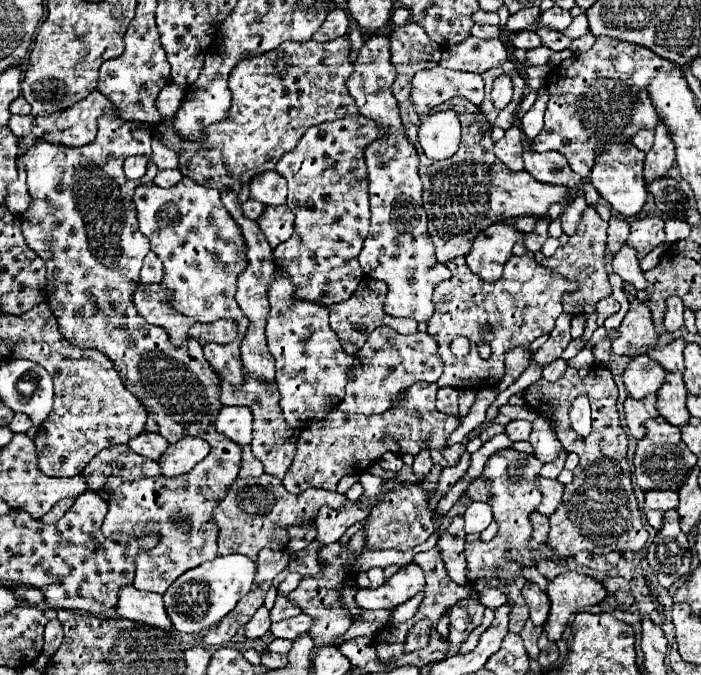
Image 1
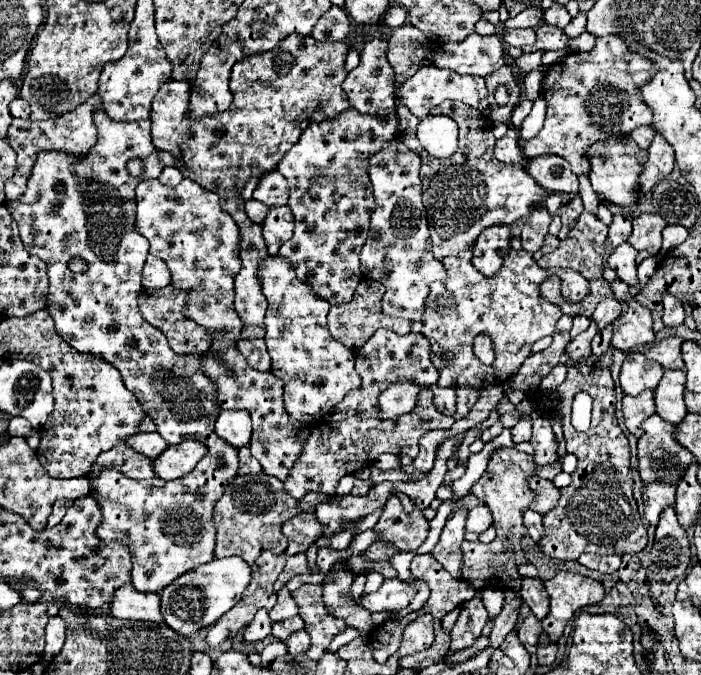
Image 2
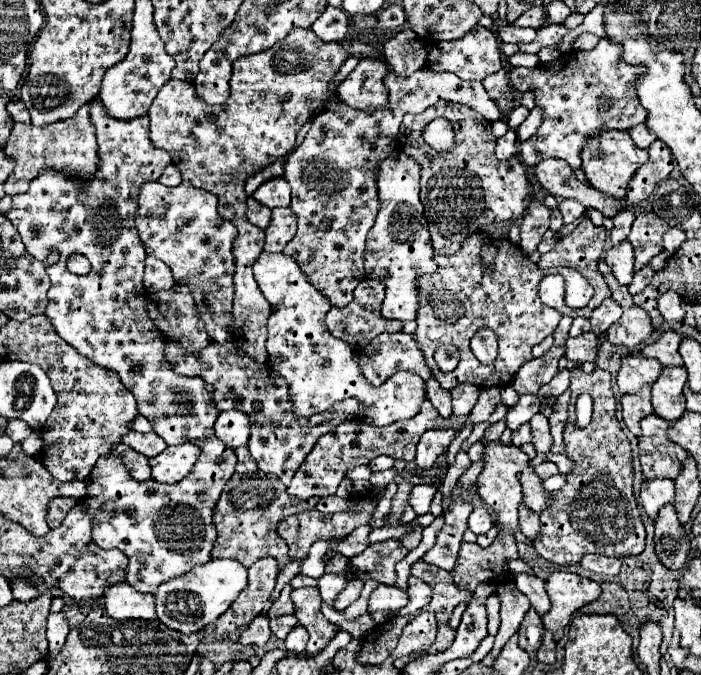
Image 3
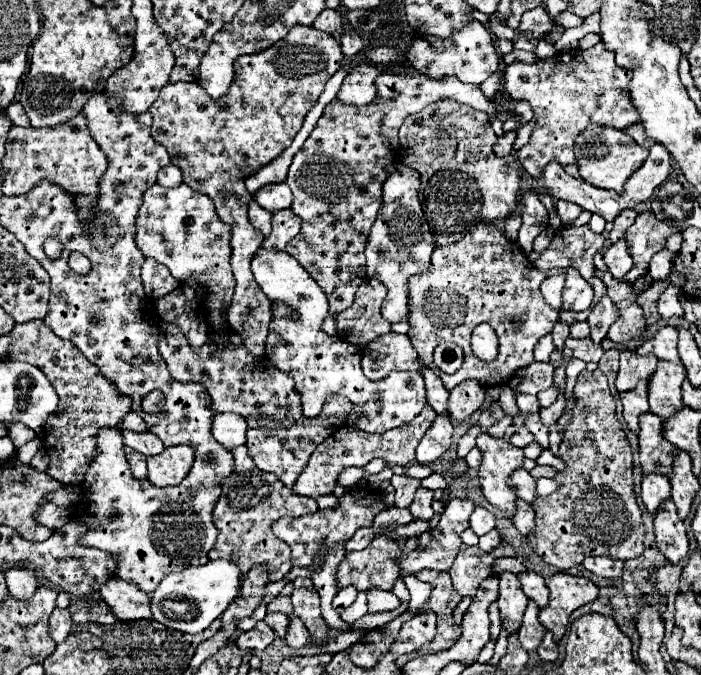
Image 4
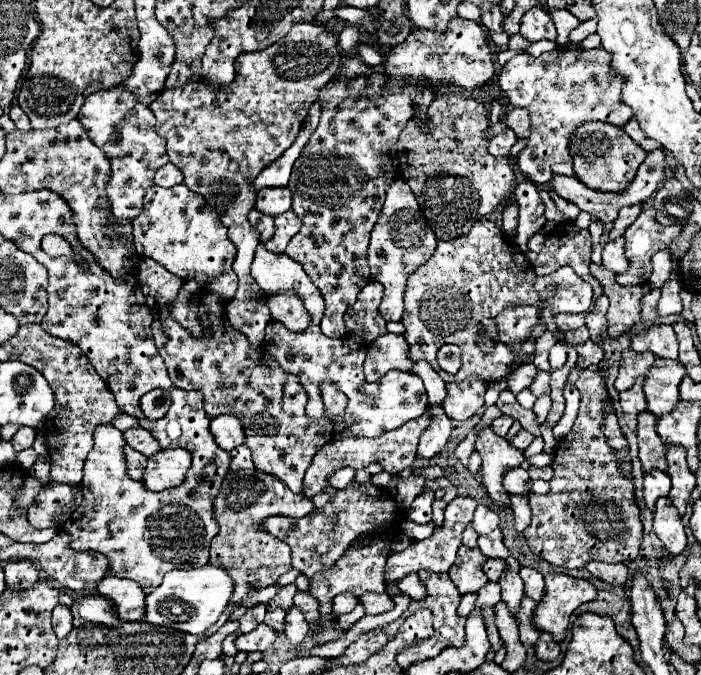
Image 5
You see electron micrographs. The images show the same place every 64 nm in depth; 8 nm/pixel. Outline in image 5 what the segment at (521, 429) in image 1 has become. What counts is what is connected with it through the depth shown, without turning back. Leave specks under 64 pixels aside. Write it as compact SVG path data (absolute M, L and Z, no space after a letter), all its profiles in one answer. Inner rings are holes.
M520 430L510 442L512 442L512 446L514 448L518 448L518 450L526 450L528 448L528 444L534 440L534 436L530 434L530 432L526 432L526 430Z

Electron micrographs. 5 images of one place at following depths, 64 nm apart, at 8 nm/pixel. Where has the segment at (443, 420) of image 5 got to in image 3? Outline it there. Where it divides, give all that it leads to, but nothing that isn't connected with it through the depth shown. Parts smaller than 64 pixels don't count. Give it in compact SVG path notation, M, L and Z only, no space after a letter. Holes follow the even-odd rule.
M436 428L436 430L424 432L424 436L418 442L418 454L416 454L416 460L414 460L416 466L420 470L432 468L434 462L436 462L436 458L442 452L446 452L446 448L454 440L454 436L456 436L456 430L454 428L448 428L448 430Z

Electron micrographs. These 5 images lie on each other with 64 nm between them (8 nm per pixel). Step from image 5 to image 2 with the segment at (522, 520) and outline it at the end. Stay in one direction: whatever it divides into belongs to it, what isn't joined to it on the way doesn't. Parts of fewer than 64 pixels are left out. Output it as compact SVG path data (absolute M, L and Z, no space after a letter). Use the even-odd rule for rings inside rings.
M526 510L526 512L524 512L524 522L526 522L526 528L528 528L528 536L530 536L534 542L540 542L542 536L544 536L542 516L540 516L538 512Z

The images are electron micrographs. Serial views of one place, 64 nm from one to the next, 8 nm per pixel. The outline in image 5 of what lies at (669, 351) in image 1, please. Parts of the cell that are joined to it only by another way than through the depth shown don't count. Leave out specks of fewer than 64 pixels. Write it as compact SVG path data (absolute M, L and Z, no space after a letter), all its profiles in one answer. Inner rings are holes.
M652 326L646 334L632 338L632 350L634 352L654 352L658 358L678 360L678 342L672 326Z

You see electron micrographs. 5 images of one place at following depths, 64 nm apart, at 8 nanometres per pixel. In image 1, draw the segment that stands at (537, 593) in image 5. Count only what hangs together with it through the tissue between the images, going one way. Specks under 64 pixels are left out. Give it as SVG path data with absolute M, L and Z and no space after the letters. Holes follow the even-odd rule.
M532 582L526 584L526 588L522 590L522 596L524 596L524 600L530 606L530 620L534 624L538 624L538 626L544 626L546 620L548 620L548 614L550 614L550 600L548 600L548 596Z

